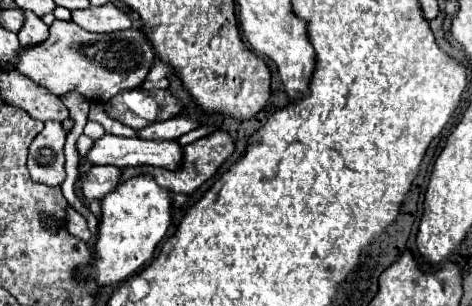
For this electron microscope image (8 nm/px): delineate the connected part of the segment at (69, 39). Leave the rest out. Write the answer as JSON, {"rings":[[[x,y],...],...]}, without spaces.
{"rings":[[[54,21],[50,25],[50,37],[32,47],[22,47],[16,63],[16,71],[44,87],[56,97],[70,91],[80,93],[88,101],[106,103],[118,91],[136,89],[146,79],[146,73],[154,65],[154,49],[138,29],[126,29],[116,33],[90,33],[72,21]]]}

